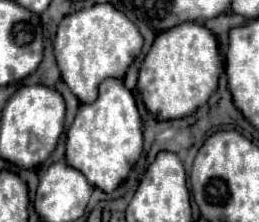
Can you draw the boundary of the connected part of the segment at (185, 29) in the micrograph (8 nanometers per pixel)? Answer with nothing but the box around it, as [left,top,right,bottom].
[138,22,222,120]

